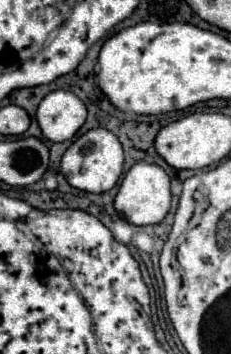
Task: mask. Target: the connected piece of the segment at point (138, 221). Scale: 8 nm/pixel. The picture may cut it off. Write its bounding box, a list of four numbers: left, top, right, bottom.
[114,163,172,225]

